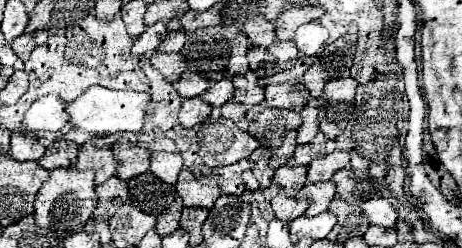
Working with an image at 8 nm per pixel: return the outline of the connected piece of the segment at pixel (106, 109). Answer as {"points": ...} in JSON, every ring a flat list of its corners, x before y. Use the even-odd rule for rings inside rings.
{"points":[[90,86,84,94,66,104,66,112,70,116,70,128,84,130,90,136,110,136,126,130,140,132,148,100,150,96,144,92,114,92,102,86]]}

